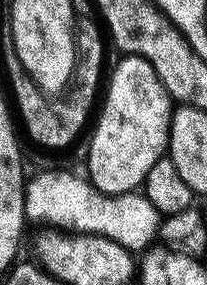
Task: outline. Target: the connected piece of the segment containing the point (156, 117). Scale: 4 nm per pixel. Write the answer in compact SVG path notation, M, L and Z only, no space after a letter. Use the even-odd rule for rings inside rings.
M127 55L115 67L115 72L111 75L111 80L106 80L105 91L107 87L107 96L103 99L103 108L98 108L97 118L94 120L95 132L91 135L91 144L87 147L87 172L86 178L89 180L95 190L100 191L103 195L125 195L134 192L136 189L142 188L145 177L149 173L149 169L153 169L153 165L157 165L159 159L167 155L167 142L169 141L169 133L171 132L171 112L173 110L173 100L163 88L163 82L157 77L157 73L153 69L153 65L149 65L149 61L145 61L139 55Z

